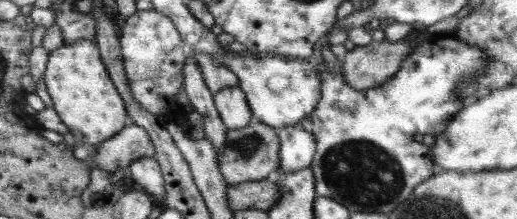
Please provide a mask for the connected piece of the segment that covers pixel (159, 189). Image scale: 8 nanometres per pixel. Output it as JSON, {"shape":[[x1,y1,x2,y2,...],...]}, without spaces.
{"shape":[[142,157,127,168,137,187,156,199,165,200,166,190,161,167,156,159]]}

